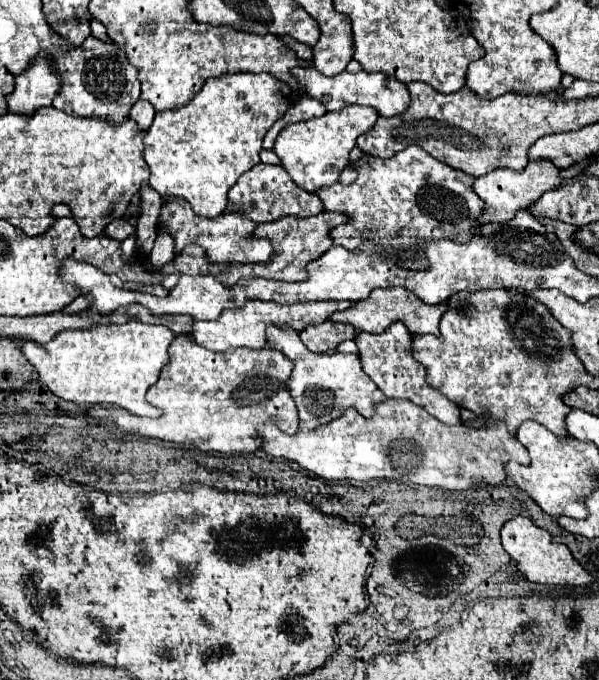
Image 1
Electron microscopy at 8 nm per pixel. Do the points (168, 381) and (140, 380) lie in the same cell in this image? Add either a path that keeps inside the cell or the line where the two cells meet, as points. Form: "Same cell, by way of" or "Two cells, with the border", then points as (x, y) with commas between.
Two cells, with the border (159, 409), (155, 408), (155, 406), (147, 402), (146, 393), (153, 384), (157, 383), (161, 370), (169, 363), (169, 354)

